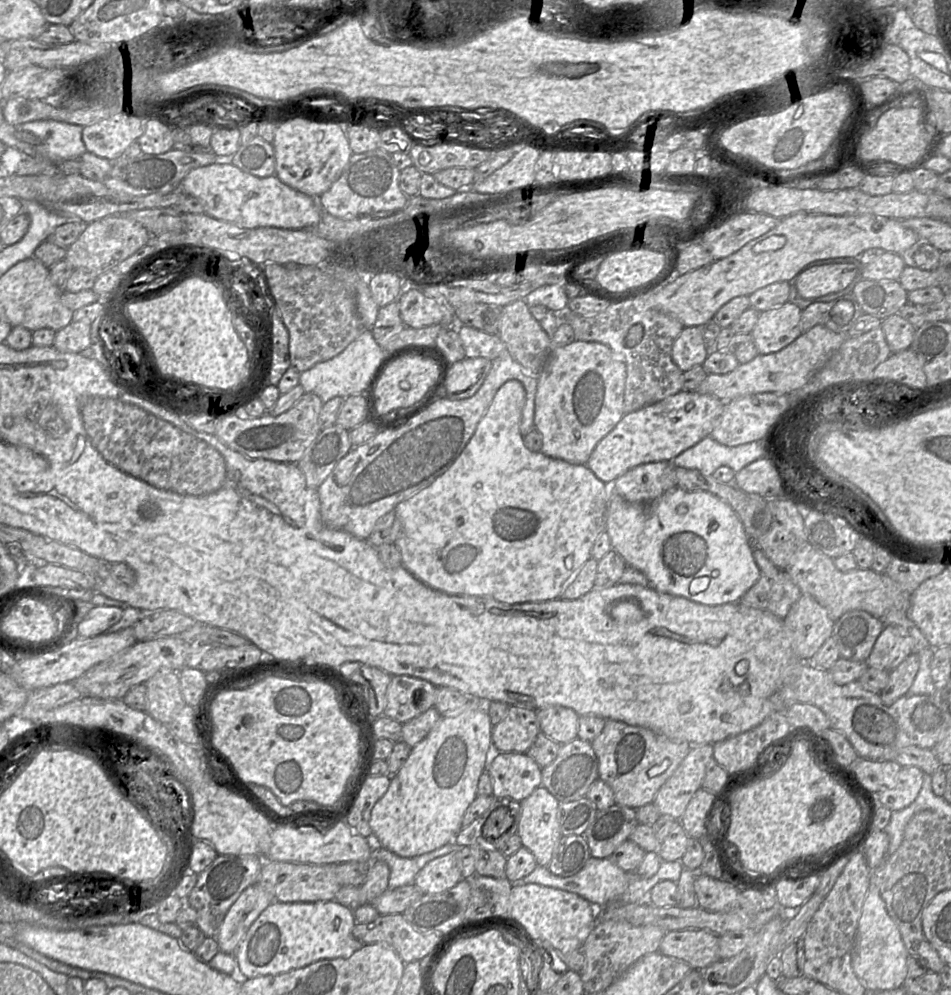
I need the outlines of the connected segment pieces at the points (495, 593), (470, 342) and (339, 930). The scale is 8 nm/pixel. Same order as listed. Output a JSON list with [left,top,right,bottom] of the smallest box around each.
[[394,380,612,604],[457,324,506,360],[234,900,364,979]]

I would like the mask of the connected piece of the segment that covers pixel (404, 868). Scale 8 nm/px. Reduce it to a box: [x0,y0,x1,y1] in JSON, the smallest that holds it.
[371,841,459,889]

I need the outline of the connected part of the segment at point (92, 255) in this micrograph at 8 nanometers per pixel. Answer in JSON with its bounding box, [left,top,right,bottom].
[65,214,150,277]

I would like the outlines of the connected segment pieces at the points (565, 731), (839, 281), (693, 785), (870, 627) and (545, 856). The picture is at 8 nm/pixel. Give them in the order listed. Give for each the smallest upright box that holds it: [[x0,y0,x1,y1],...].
[[536,706,580,745],[788,263,858,299],[653,744,713,819],[833,610,885,662],[517,786,562,866]]

